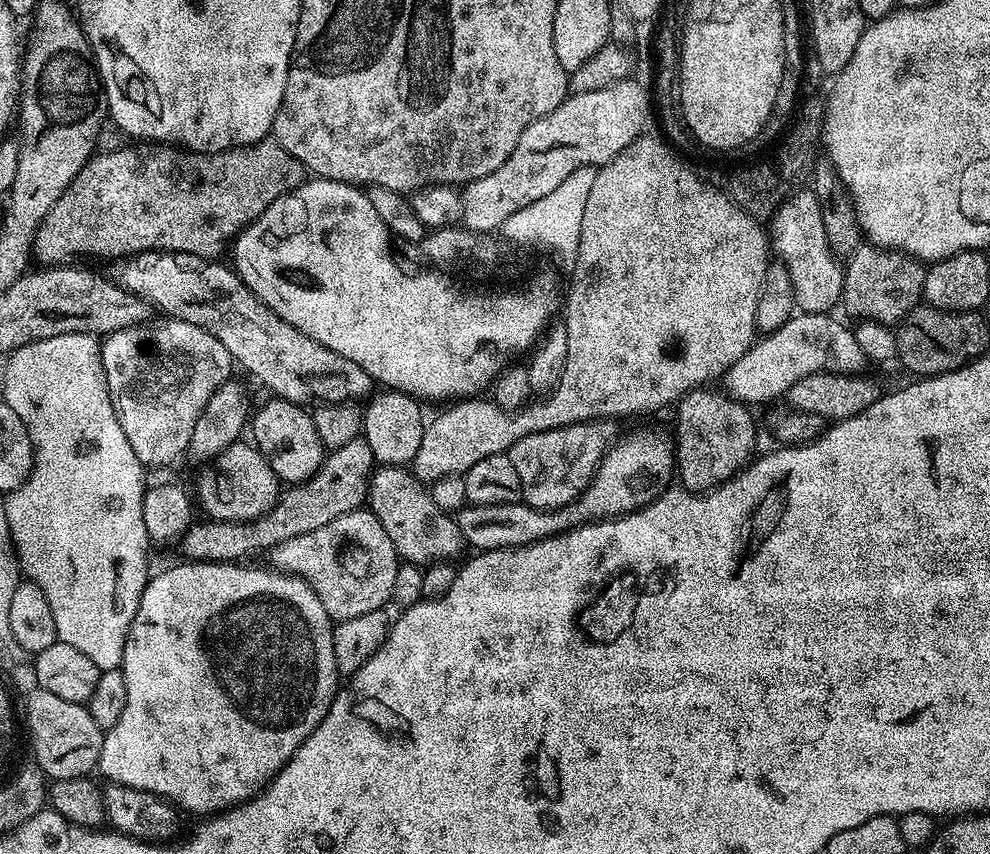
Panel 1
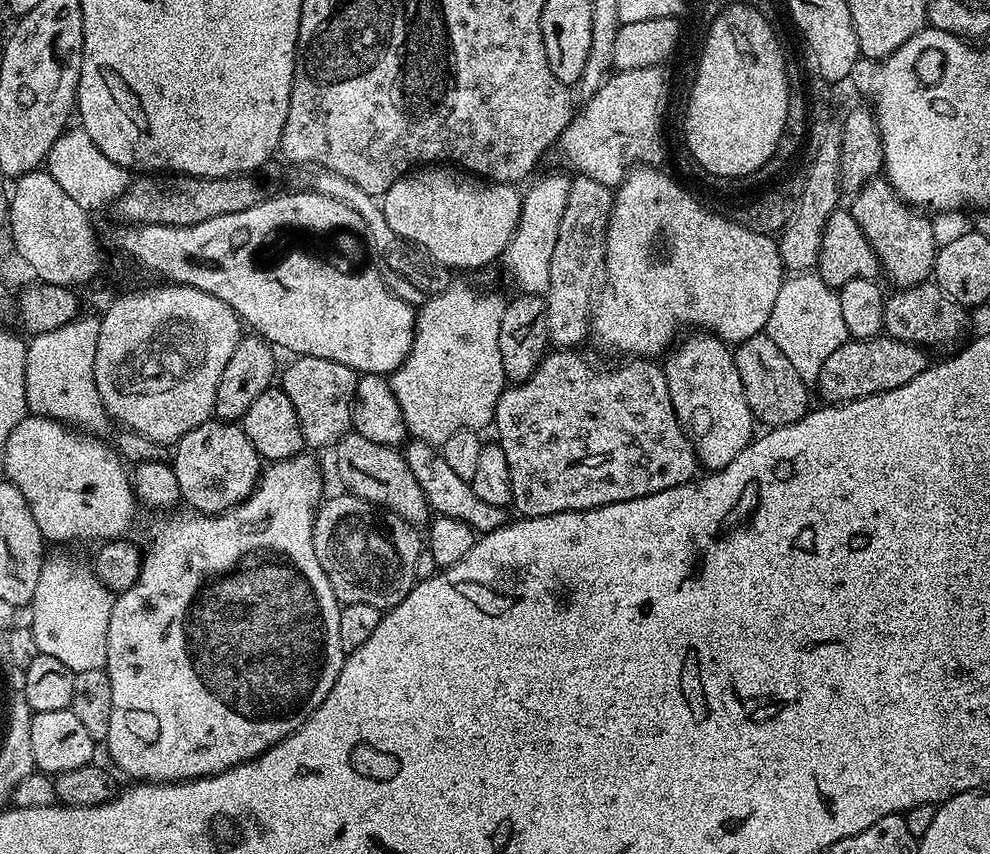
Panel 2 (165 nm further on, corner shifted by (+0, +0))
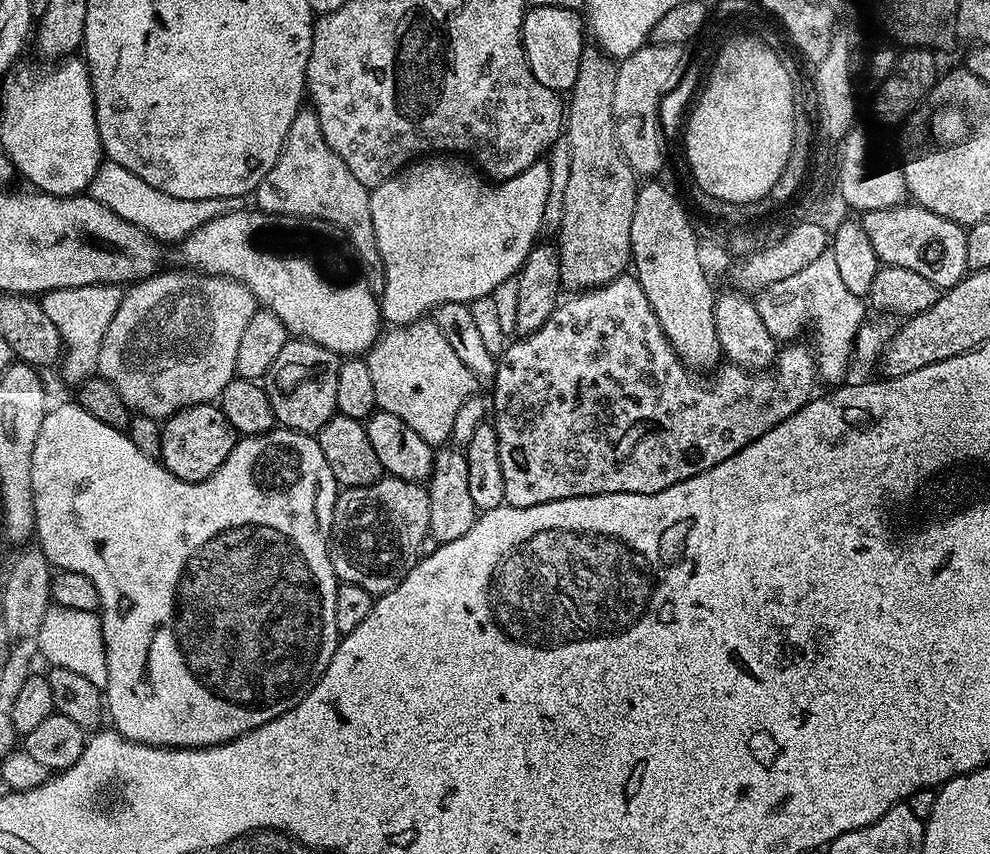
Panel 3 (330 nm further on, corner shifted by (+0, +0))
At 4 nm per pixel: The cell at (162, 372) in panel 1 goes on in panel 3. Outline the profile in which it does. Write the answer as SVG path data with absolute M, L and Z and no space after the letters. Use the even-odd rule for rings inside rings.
M161 270L146 280L133 283L124 292L124 297L114 318L110 318L110 326L106 326L106 338L102 338L102 350L98 350L98 362L96 363L99 375L103 376L105 380L109 380L114 386L114 390L118 390L118 394L122 394L122 402L126 402L129 410L142 416L151 416L159 422L173 416L175 412L181 412L183 408L189 408L195 404L206 404L219 397L221 390L236 376L238 346L242 333L246 331L246 322L250 322L250 318L254 318L258 307L252 291L245 284L238 283L230 276L206 276L192 270L179 271Z

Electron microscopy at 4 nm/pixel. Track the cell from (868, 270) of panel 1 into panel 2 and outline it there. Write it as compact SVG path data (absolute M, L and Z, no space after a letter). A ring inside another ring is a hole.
M887 179L869 180L851 197L850 204L854 222L858 222L862 234L866 234L870 246L875 250L883 275L888 275L896 283L897 289L925 283L933 275L938 251L936 228L924 217L927 215L923 211L907 204Z

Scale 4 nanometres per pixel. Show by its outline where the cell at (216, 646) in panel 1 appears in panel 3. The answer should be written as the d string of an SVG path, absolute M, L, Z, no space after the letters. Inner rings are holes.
M75 402L60 404L49 407L42 418L42 430L38 430L38 440L34 442L34 452L32 454L32 465L30 466L30 478L32 479L32 493L34 494L34 510L36 511L36 530L35 539L38 547L44 551L49 565L55 566L62 572L77 572L94 584L94 590L98 592L100 606L98 609L100 625L102 626L102 638L104 639L104 649L106 650L106 670L108 671L108 687L106 689L106 716L112 719L111 727L125 736L127 740L133 740L139 744L149 744L155 748L209 748L230 742L282 714L286 714L318 681L330 666L330 658L334 658L336 645L340 643L341 633L337 632L334 626L334 598L336 597L336 585L338 583L330 554L328 553L328 536L332 532L332 519L334 518L334 506L338 495L338 485L334 474L330 470L330 465L326 463L326 454L322 454L322 446L315 435L306 432L295 432L289 428L279 426L273 427L271 432L263 432L261 436L246 436L237 439L234 450L222 462L222 466L210 478L202 482L186 482L164 467L159 459L146 457L134 446L127 431L106 426L106 422L98 422L98 418L93 418L91 414L86 414L82 406Z

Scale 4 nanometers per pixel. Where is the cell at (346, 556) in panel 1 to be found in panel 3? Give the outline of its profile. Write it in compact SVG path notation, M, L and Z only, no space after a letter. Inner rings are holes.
M385 475L374 484L345 488L337 495L332 519L332 532L328 536L328 553L337 581L371 592L379 598L384 593L394 590L406 574L420 559L418 545L428 534L430 522L430 498L423 483L414 480L399 480L396 476Z

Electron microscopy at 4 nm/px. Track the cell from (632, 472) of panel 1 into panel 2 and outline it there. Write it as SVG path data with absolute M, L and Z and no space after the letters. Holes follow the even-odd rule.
M413 439L411 443L409 448L403 449L404 461L414 472L414 478L418 480L418 486L426 494L429 509L433 513L458 518L458 522L466 522L466 526L470 526L478 534L493 532L503 524L509 523L509 509L502 506L490 506L490 502L482 502L482 498L474 494L471 483L458 478L458 474L454 474L454 470L446 466L443 455L438 454L435 447L429 446L425 440Z

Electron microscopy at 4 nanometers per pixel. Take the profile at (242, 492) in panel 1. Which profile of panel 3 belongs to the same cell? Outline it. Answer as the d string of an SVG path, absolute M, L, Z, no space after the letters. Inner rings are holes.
M215 403L195 404L175 412L163 421L160 430L161 452L159 459L164 467L186 482L202 482L210 478L226 462L234 450L238 433L230 426L226 414Z

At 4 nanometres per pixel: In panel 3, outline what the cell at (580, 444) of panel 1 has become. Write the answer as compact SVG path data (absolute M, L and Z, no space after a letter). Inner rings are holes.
M625 274L604 284L601 288L590 288L586 292L568 294L556 305L555 310L546 318L538 330L529 336L513 339L499 353L496 361L496 381L490 385L490 412L494 417L498 434L498 458L502 458L502 482L506 485L504 504L510 508L538 506L555 500L578 498L579 496L597 496L598 494L614 494L629 492L630 494L658 494L678 482L686 482L714 466L718 462L726 462L738 450L750 446L766 430L774 430L778 422L786 422L790 414L802 410L802 406L813 399L812 387L818 384L816 370L817 357L801 342L788 342L779 349L778 369L763 372L748 372L736 364L725 363L705 378L701 373L686 367L678 358L676 351L670 346L662 326L658 326L658 318L654 310L650 310L650 302L646 302L646 294L642 294L642 286L635 275Z

